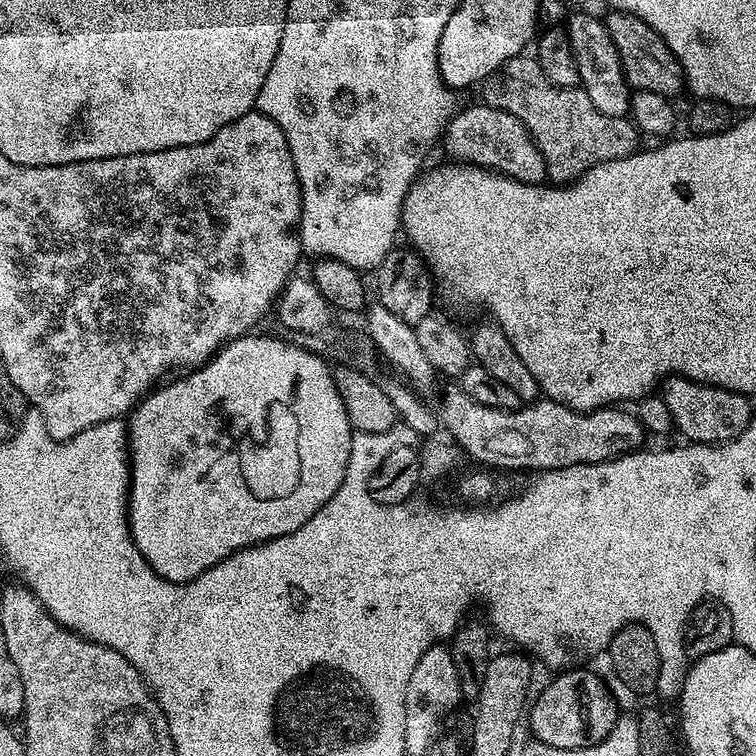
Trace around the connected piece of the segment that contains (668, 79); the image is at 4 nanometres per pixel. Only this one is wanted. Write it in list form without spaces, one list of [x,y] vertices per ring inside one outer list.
[[[609,11],[603,17],[604,25],[608,27],[610,38],[618,50],[618,58],[624,67],[624,77],[637,92],[653,92],[669,98],[675,98],[686,88],[684,71],[678,58],[666,46],[666,42],[642,18],[629,16],[627,12]]]

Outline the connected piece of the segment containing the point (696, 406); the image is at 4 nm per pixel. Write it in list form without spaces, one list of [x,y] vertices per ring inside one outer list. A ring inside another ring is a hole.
[[[669,376],[662,384],[662,395],[666,410],[670,412],[673,429],[684,435],[683,439],[698,444],[719,444],[735,440],[748,428],[754,418],[753,401],[739,392],[716,388],[712,384],[700,384],[684,376]]]

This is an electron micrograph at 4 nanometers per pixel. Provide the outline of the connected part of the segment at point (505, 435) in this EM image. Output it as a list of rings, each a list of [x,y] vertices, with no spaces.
[[[452,386],[444,392],[444,401],[438,407],[439,423],[443,431],[453,436],[455,447],[461,453],[473,456],[477,465],[496,468],[536,468],[535,470],[551,470],[569,468],[575,464],[601,464],[604,460],[615,460],[626,452],[635,452],[646,439],[644,428],[631,411],[623,412],[620,406],[595,408],[592,412],[575,412],[573,408],[562,406],[558,402],[541,398],[533,404],[515,408],[514,411],[498,410],[494,406],[482,406],[470,398],[458,386]]]

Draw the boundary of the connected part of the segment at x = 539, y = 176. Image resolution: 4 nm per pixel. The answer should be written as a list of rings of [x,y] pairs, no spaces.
[[[477,102],[469,108],[461,107],[444,129],[442,148],[449,152],[453,161],[461,164],[477,164],[490,168],[515,180],[527,184],[543,184],[548,180],[548,167],[542,158],[542,150],[532,140],[526,126],[514,114],[492,108],[489,104]]]

